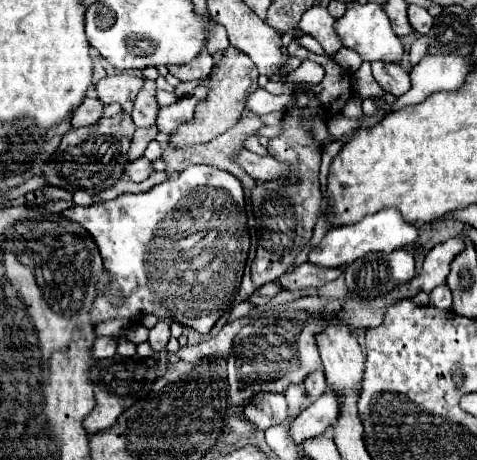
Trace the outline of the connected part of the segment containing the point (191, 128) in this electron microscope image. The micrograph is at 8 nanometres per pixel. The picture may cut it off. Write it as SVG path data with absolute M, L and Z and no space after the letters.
M229 47L223 53L223 57L219 59L219 63L215 65L215 71L209 75L211 81L207 85L207 89L209 89L207 99L197 103L195 115L189 123L183 123L179 129L175 129L171 133L169 147L187 149L187 147L193 147L199 143L209 143L217 135L231 129L241 119L247 97L259 87L257 77L259 77L259 71L253 69L253 61L247 55L241 55L241 51L235 51L235 47Z

